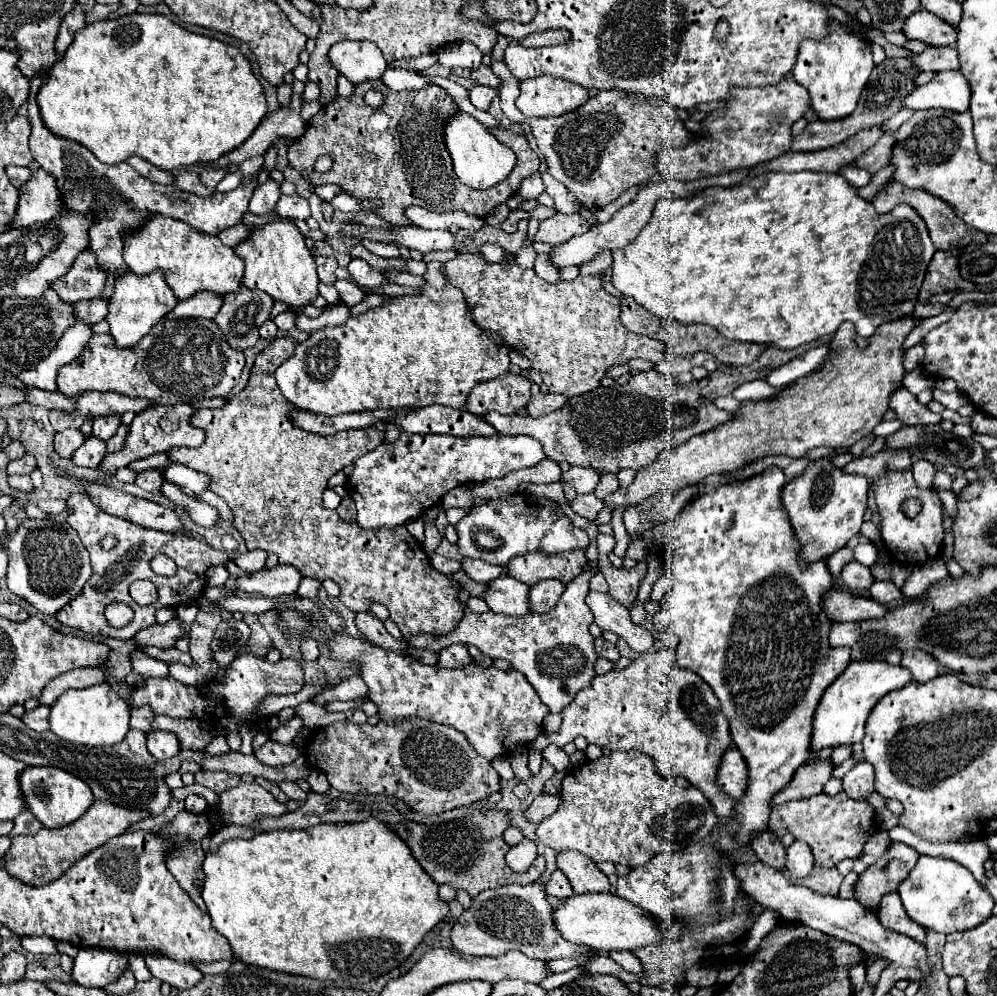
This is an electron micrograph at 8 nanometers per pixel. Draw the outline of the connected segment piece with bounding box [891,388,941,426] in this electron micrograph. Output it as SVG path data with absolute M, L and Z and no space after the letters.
M905 388L897 390L891 396L891 408L897 412L897 418L901 418L903 424L939 424L941 416L933 414L927 406L919 404L913 394L909 394Z

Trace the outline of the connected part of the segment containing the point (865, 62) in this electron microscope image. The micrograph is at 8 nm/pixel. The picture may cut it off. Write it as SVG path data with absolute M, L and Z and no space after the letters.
M829 20L829 34L821 40L803 40L797 62L793 66L795 80L809 92L811 108L819 114L821 120L845 118L855 110L861 90L865 88L871 70L875 68L871 56L871 44L849 32L841 22Z

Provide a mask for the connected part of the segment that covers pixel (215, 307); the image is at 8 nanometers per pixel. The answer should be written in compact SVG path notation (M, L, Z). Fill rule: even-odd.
M197 292L189 300L181 300L167 318L215 318L223 306L223 296L215 292Z

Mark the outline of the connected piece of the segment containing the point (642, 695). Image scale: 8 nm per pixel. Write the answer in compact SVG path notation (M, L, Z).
M661 648L641 654L629 668L597 676L585 692L575 696L561 716L563 724L559 732L539 734L529 744L529 750L543 752L547 746L563 748L577 736L601 748L609 746L609 750L637 750L651 756L663 776L683 776L693 782L713 800L719 818L725 820L729 816L733 798L725 796L715 784L719 758L733 746L729 724L721 714L713 690L697 674L679 668L673 650Z

